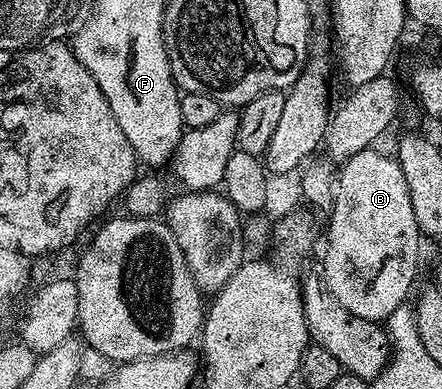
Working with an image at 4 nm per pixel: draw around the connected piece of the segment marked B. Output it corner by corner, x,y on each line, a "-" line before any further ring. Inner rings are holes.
373,147
358,151
339,166
338,188
330,202
332,214
328,217
322,276
334,299
350,315
384,323
413,292
422,234
414,219
402,167
395,156
387,157
378,150

